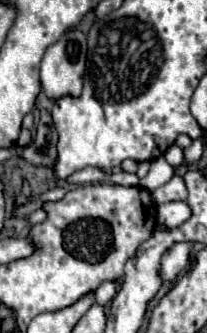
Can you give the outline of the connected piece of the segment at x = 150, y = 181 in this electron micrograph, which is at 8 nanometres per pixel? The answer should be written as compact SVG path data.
M161 156L161 158L155 158L155 160L151 162L149 174L141 180L141 186L143 186L145 190L153 192L155 188L159 188L159 186L163 186L165 182L169 182L169 180L173 178L173 174L175 174L175 168L173 168L171 164L167 164L167 160L165 160L163 156Z

